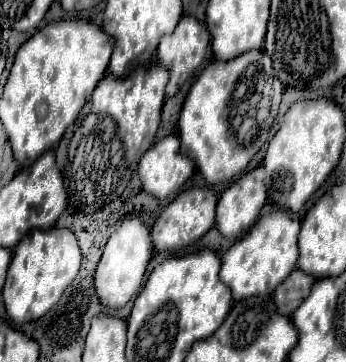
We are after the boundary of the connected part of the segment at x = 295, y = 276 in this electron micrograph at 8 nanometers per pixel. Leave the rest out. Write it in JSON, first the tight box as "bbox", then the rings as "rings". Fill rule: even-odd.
{"bbox":[273,270,315,316],"rings":[[[293,270],[285,282],[281,282],[273,292],[273,302],[283,316],[291,316],[293,310],[305,300],[315,278],[303,270]]]}

